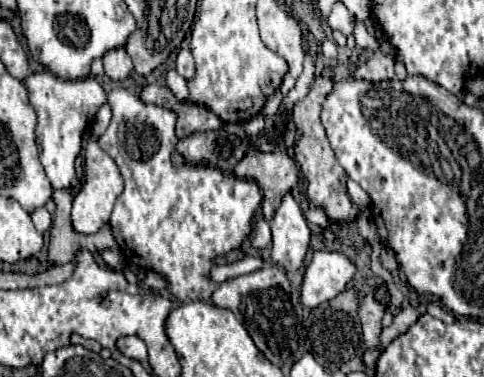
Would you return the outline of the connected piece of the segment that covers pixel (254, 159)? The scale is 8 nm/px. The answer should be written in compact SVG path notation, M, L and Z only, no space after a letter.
M250 143L246 155L232 167L232 173L240 179L254 179L264 193L262 217L270 221L272 213L280 205L280 197L286 189L298 183L298 167L286 153L262 153Z

